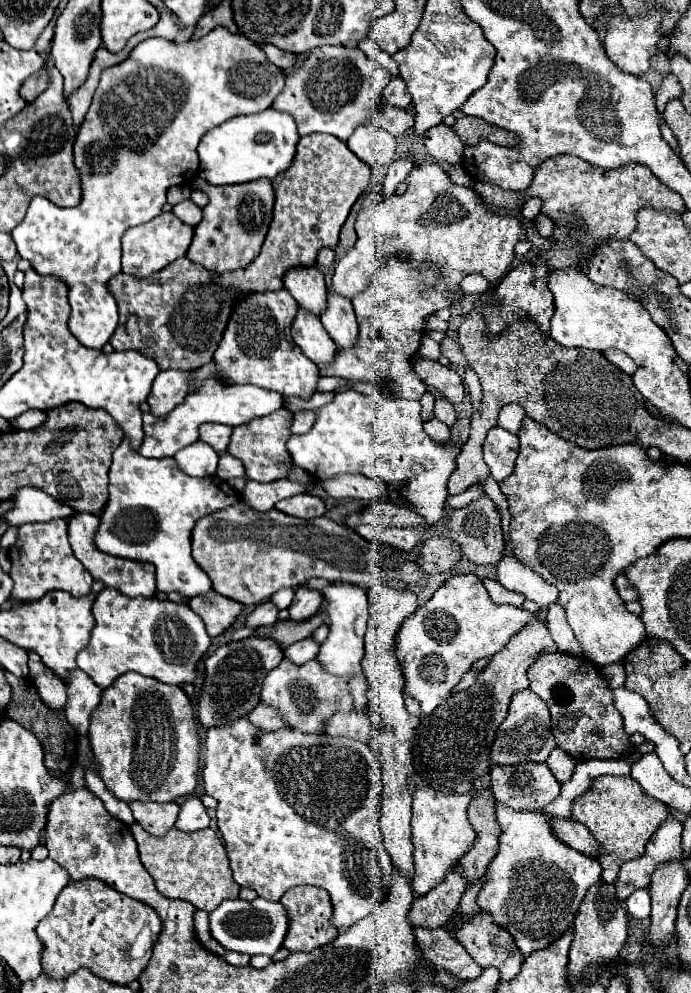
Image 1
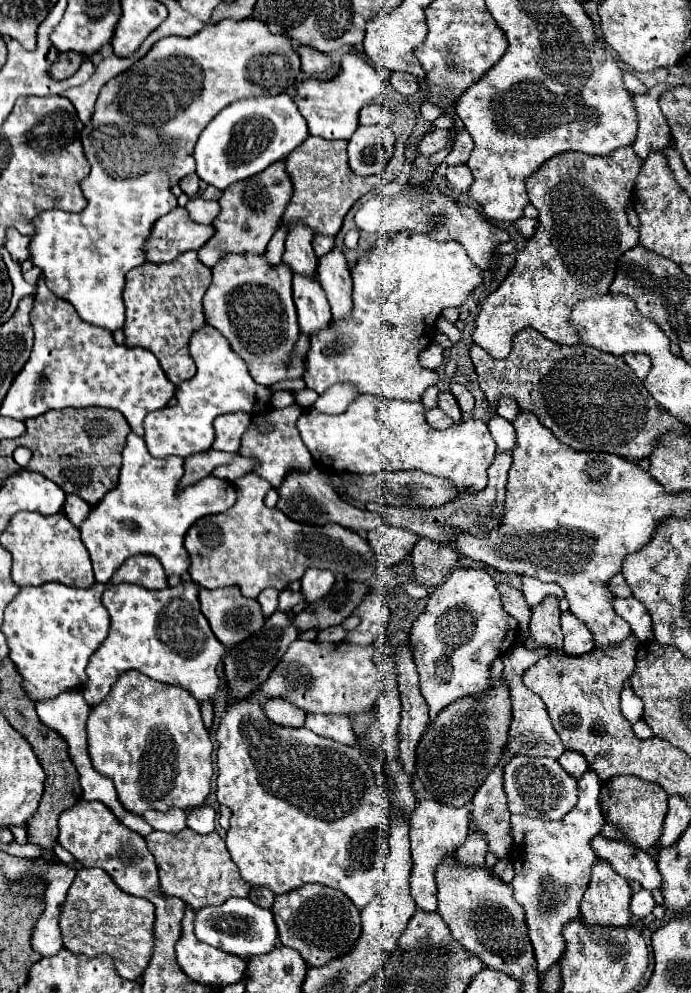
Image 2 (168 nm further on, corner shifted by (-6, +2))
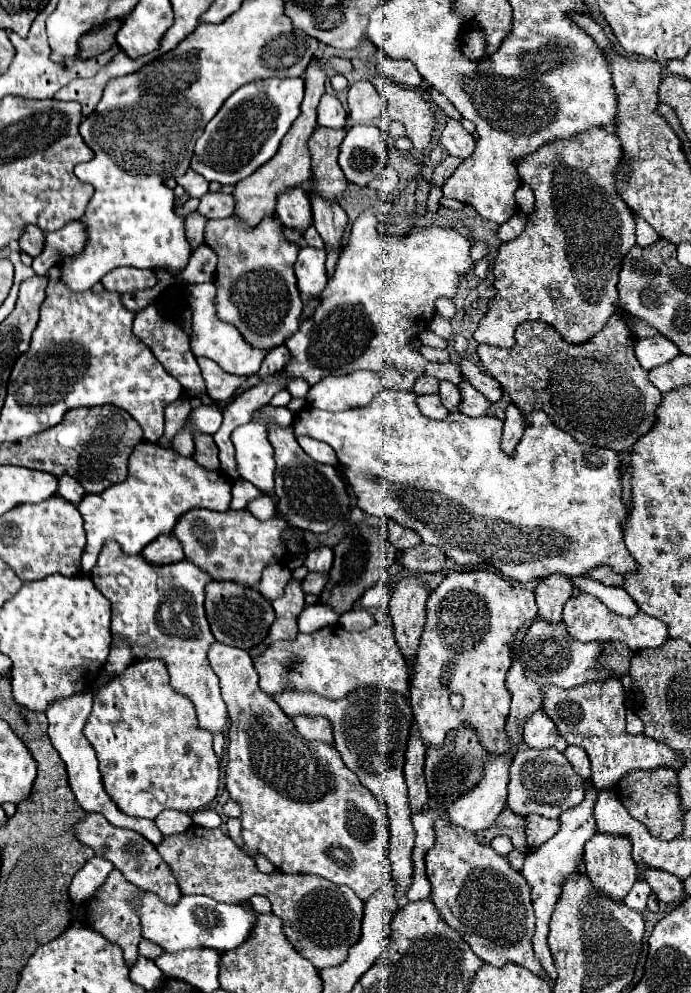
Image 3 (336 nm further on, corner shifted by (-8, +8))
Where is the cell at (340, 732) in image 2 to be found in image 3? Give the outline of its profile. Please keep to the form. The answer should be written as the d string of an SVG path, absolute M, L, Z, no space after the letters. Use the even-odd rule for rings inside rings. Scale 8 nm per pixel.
M296 716L296 718L292 718L292 722L294 722L296 730L298 730L304 738L332 744L330 722L324 720L322 716Z

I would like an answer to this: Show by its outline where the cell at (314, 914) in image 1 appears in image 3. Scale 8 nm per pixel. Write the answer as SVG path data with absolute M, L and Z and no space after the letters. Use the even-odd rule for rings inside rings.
M190 826L188 830L184 830L180 834L166 836L162 840L162 844L158 846L158 852L164 858L164 862L172 868L172 874L176 876L176 882L178 882L182 894L204 894L218 902L226 902L226 904L246 902L254 894L266 896L272 902L272 912L282 920L282 932L288 938L288 942L304 958L308 958L314 964L314 968L318 968L318 970L338 966L340 962L344 962L348 956L348 948L354 946L360 938L364 902L348 886L334 886L332 882L328 882L320 876L308 876L308 874L294 876L294 874L280 874L276 870L272 874L262 874L256 868L254 860L248 854L244 854L232 842L230 836L222 834L220 828L208 830L208 828L200 828L200 826Z

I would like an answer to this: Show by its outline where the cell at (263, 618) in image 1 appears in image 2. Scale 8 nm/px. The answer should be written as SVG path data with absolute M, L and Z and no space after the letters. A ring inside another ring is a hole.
M284 590L278 596L278 612L290 612L298 602L302 602L302 594L300 592L292 592L292 590Z

